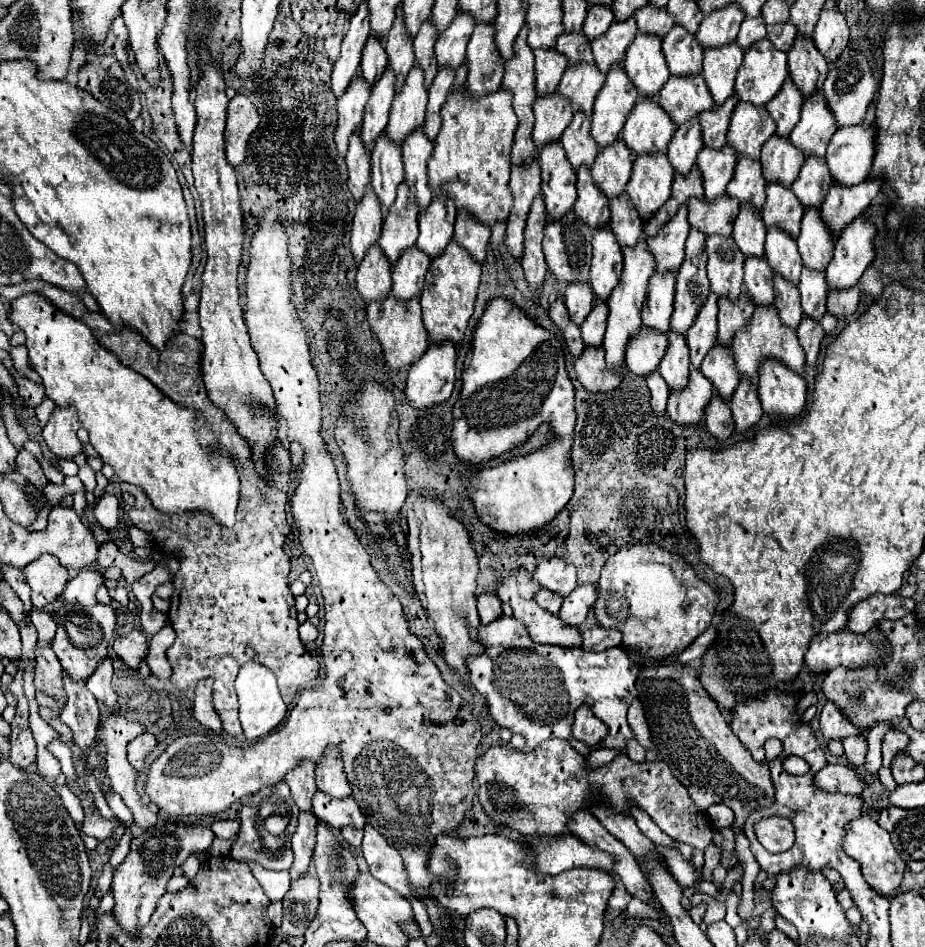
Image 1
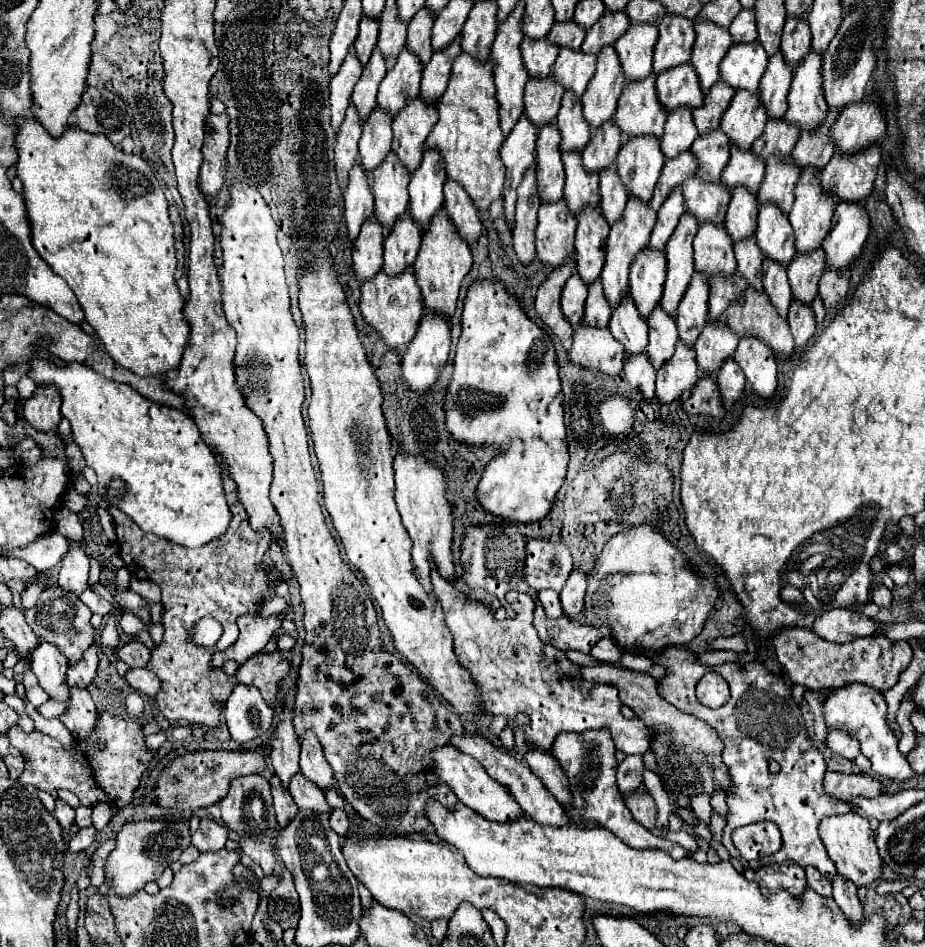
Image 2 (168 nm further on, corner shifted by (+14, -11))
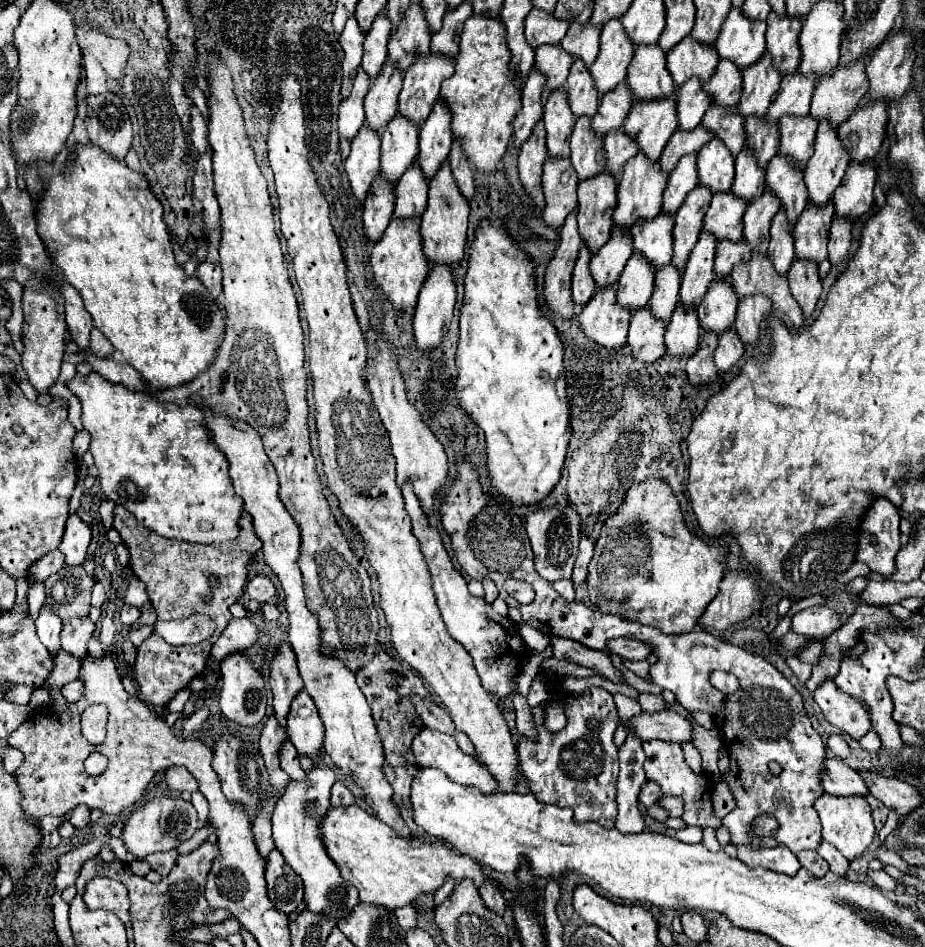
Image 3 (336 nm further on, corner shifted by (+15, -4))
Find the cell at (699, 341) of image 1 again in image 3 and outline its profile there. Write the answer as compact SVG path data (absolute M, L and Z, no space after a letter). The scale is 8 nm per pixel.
M703 231L699 235L697 245L693 247L685 271L683 271L683 279L681 279L681 301L685 305L699 305L703 301L703 295L709 289L709 283L713 281L713 259L715 259L715 245L717 245L717 237L713 237L713 233Z

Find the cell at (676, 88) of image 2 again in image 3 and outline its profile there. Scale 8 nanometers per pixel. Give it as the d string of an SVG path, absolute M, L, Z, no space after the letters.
M687 35L685 39L681 39L679 45L675 45L669 53L667 53L667 69L673 75L675 87L681 87L689 77L699 77L701 81L709 81L709 77L715 73L715 67L719 63L719 55L715 45L701 45L701 41L693 41L691 35Z

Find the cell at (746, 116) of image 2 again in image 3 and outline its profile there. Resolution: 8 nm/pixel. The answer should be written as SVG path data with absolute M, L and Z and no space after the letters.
M765 51L765 55L745 69L741 69L743 75L743 97L739 101L739 113L741 115L759 115L763 117L767 113L767 107L777 93L781 73L773 67L773 57Z

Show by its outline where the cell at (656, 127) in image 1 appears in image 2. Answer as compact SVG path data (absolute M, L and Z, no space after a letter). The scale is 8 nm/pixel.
M654 72L650 80L642 80L642 84L626 84L620 96L614 124L626 136L654 136L660 138L664 134L666 112L662 112L662 104L658 104L658 96L654 92Z

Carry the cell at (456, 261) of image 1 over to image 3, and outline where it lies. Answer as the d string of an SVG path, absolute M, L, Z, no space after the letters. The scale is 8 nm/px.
M449 159L439 167L435 177L429 181L429 201L427 209L421 215L421 235L423 235L423 251L429 261L457 265L463 259L465 243L467 243L467 217L469 217L469 201L459 191L455 177L449 167Z

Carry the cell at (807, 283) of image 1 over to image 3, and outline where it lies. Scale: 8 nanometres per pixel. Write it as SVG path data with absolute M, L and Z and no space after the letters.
M807 201L807 207L797 217L797 223L793 227L797 257L807 257L817 263L827 257L827 239L833 213L833 201L827 201L827 205L823 207L813 205L813 201Z

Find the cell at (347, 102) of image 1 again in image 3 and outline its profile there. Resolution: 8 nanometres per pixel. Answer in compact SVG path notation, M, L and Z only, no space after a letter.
M351 15L339 35L339 43L345 51L345 61L343 61L343 87L341 87L341 95L347 97L351 93L351 85L353 85L353 77L357 73L357 67L361 65L361 55L363 55L363 39L365 33L357 23L357 17Z

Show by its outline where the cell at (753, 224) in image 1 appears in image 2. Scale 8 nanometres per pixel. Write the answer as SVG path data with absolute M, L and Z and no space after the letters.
M736 188L732 192L732 200L724 220L724 228L730 234L732 242L746 240L754 234L756 216L758 216L758 206L754 204L754 194L746 192L746 188Z

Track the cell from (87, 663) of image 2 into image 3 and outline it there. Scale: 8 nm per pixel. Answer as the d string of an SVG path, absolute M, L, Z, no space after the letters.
M81 617L81 619L69 619L63 623L61 631L61 647L69 651L73 657L85 657L87 653L87 641L91 639L95 631L95 625L91 619Z

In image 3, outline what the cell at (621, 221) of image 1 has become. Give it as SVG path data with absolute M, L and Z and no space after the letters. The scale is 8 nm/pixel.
M613 129L605 135L605 155L607 155L607 169L617 175L617 171L629 161L633 155L639 153L637 141L633 141L623 129Z

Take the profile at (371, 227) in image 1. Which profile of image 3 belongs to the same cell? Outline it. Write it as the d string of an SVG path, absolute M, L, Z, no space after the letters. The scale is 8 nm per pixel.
M365 123L351 143L351 153L345 159L345 171L349 175L355 199L363 203L371 181L379 175L381 163L381 139L377 131Z

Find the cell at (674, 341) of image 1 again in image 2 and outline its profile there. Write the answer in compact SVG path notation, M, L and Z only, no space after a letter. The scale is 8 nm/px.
M656 308L654 316L650 316L648 320L648 326L650 326L650 344L646 352L654 370L660 370L674 356L674 348L678 342L676 322L670 320L666 312Z

